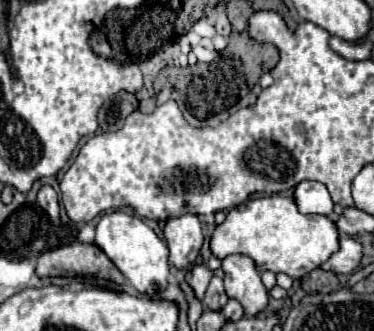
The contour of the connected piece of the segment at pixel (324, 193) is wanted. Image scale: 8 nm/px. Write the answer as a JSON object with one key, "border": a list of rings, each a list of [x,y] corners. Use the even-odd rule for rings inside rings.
{"border":[[[302,181],[294,189],[294,201],[304,215],[332,215],[332,199],[326,185],[318,181]]]}

